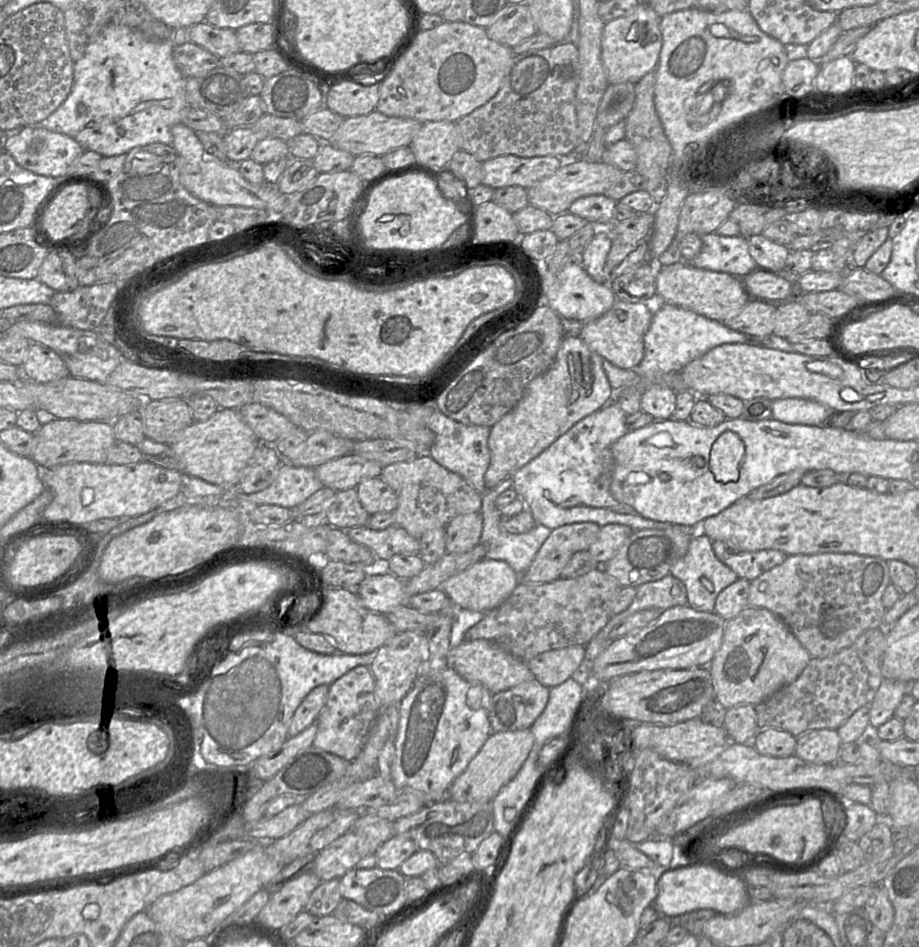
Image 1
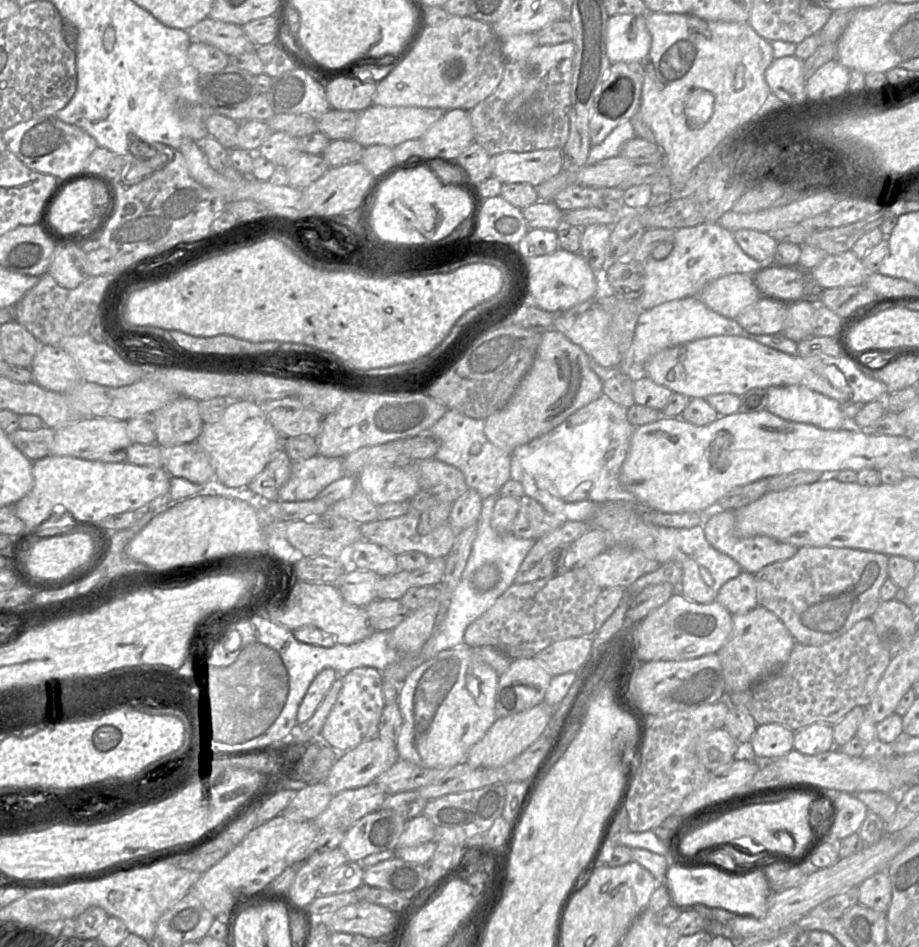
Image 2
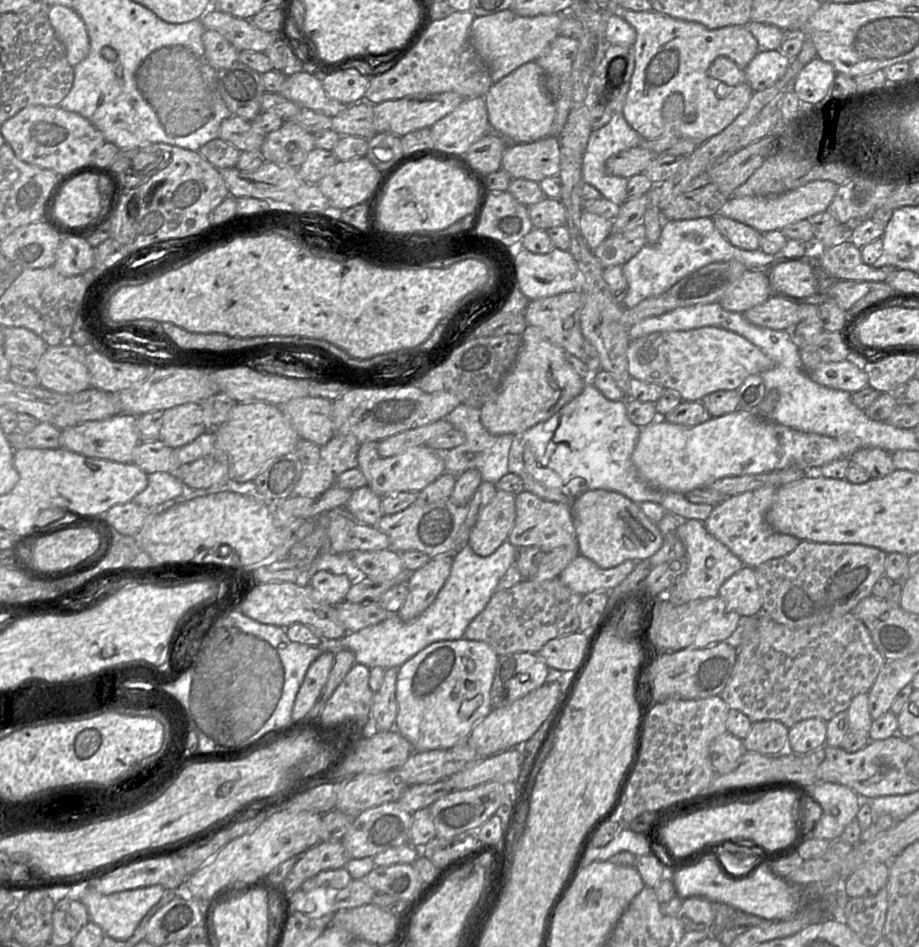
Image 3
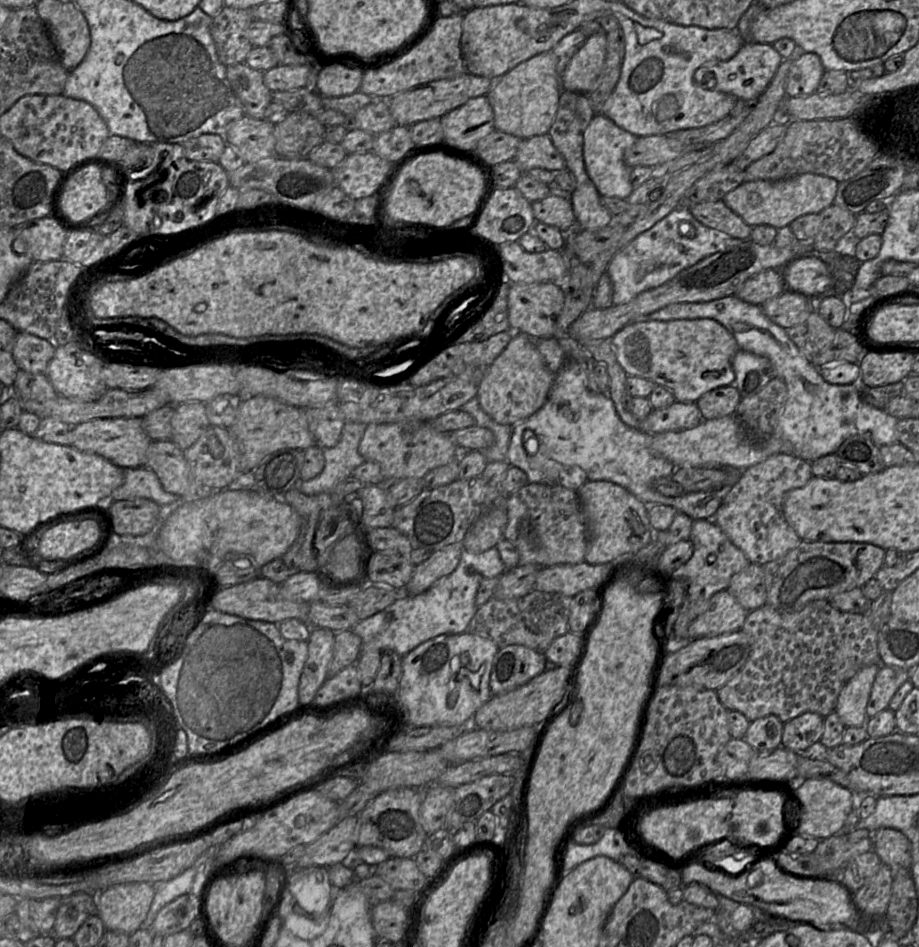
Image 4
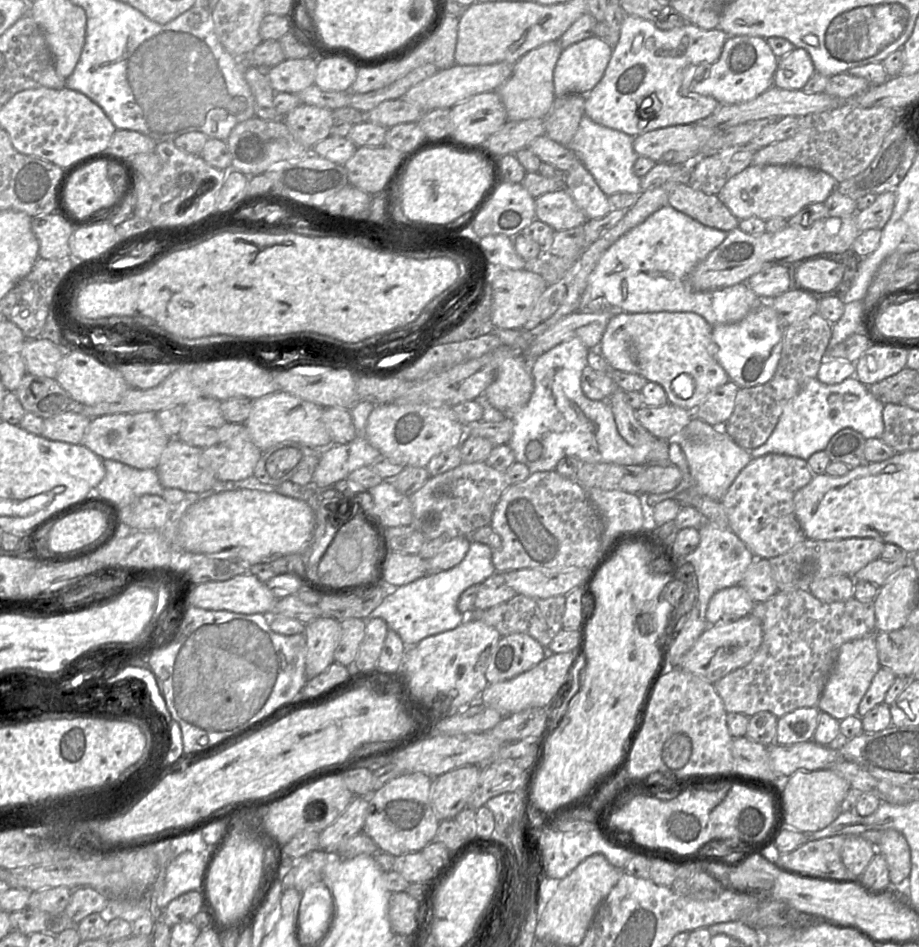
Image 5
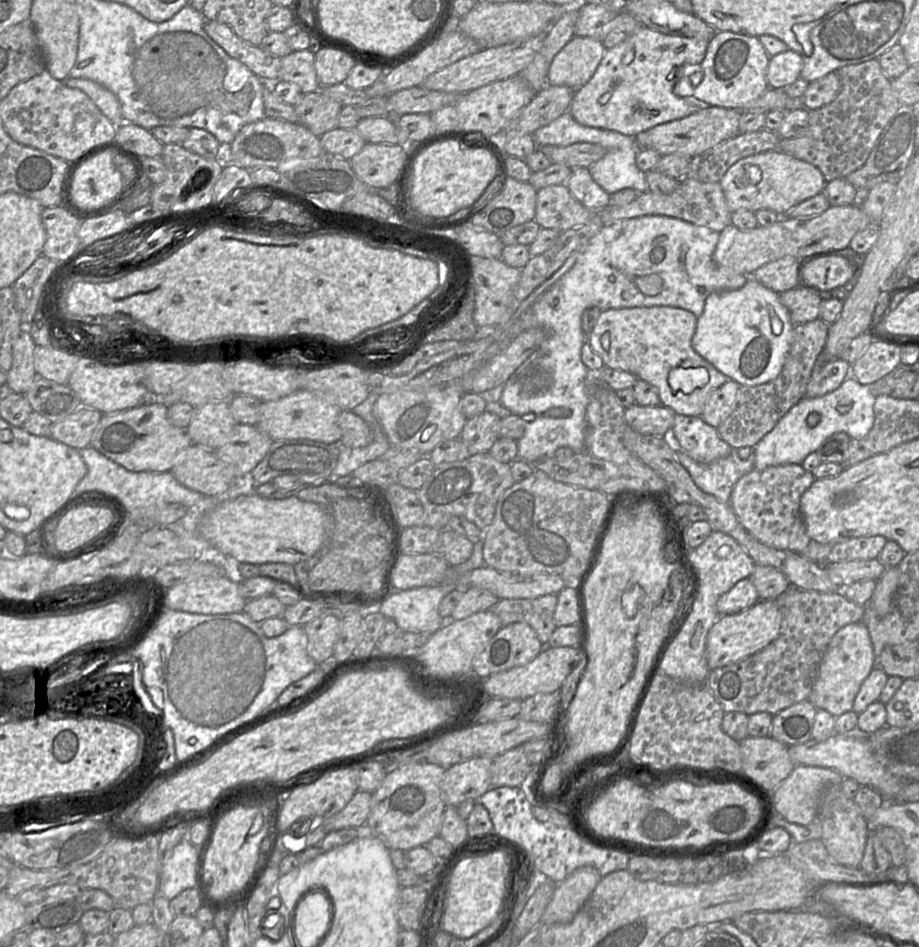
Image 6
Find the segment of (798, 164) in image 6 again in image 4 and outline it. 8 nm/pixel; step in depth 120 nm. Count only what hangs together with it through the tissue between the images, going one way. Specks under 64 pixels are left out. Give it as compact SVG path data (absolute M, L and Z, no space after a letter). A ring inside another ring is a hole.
M805 173L778 181L756 180L743 182L722 199L725 205L749 226L770 225L776 229L789 226L796 218L820 213L832 205L839 182L833 178Z

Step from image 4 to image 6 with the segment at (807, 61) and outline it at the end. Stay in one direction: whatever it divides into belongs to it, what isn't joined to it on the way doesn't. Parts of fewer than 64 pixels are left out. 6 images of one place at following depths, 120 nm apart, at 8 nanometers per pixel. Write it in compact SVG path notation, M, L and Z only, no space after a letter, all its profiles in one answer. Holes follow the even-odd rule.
M788 49L770 57L766 79L768 88L781 89L800 78L803 68L801 56Z

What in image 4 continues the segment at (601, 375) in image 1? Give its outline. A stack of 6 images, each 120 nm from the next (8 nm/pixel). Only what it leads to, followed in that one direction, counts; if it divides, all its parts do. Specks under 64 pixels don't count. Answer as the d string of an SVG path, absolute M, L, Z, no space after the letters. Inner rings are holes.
M513 332L513 338L493 361L479 386L477 399L482 409L497 423L514 426L537 412L546 402L554 375L546 366L533 338Z

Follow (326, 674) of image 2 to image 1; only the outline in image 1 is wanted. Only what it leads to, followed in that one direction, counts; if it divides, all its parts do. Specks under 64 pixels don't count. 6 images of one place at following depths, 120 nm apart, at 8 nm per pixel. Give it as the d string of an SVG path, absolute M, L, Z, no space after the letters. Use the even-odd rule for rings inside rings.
M323 684L313 688L296 709L289 728L289 737L296 736L315 722L328 697L329 685Z

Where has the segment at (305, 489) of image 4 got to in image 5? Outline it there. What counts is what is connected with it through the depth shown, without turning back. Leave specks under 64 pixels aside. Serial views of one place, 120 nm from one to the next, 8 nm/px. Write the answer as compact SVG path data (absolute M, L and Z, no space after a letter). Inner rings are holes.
M359 401L349 410L355 427L354 439L346 444L332 443L325 449L318 449L320 460L311 482L318 487L333 486L352 471L369 466L380 454L366 439L367 419L374 406L371 402Z

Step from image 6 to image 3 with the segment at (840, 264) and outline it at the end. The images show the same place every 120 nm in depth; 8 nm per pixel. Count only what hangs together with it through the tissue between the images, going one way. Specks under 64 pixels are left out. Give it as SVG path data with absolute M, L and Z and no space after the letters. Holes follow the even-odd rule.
M789 262L778 266L770 274L770 281L778 292L798 301L812 300L815 293L813 273L803 263Z

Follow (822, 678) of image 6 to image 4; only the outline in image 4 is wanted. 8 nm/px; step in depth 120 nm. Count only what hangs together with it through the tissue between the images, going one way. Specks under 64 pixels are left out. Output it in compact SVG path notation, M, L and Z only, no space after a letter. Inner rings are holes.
M880 663L861 668L839 693L835 712L845 727L865 727L866 706Z

